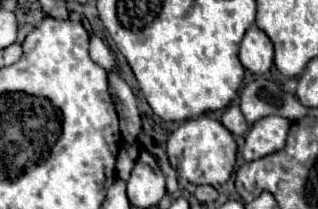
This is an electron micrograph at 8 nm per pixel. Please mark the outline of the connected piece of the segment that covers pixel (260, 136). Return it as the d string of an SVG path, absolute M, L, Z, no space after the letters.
M276 115L256 121L246 135L246 145L242 151L244 159L256 161L274 151L280 151L286 145L288 129L290 129L290 121Z

